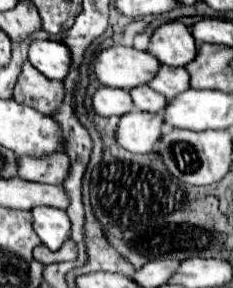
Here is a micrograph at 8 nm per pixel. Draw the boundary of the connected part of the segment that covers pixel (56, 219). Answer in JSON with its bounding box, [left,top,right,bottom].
[33,209,71,251]

